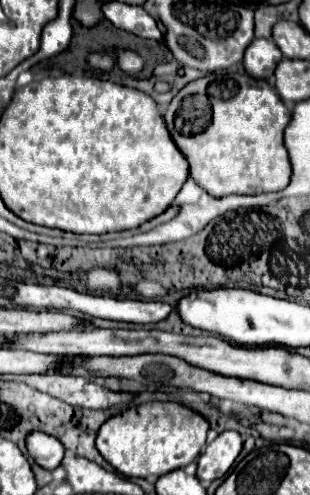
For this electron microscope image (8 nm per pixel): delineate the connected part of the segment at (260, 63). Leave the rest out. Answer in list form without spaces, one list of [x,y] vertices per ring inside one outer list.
[[[254,39],[244,53],[244,69],[250,77],[270,79],[280,59],[282,53],[272,39]]]

